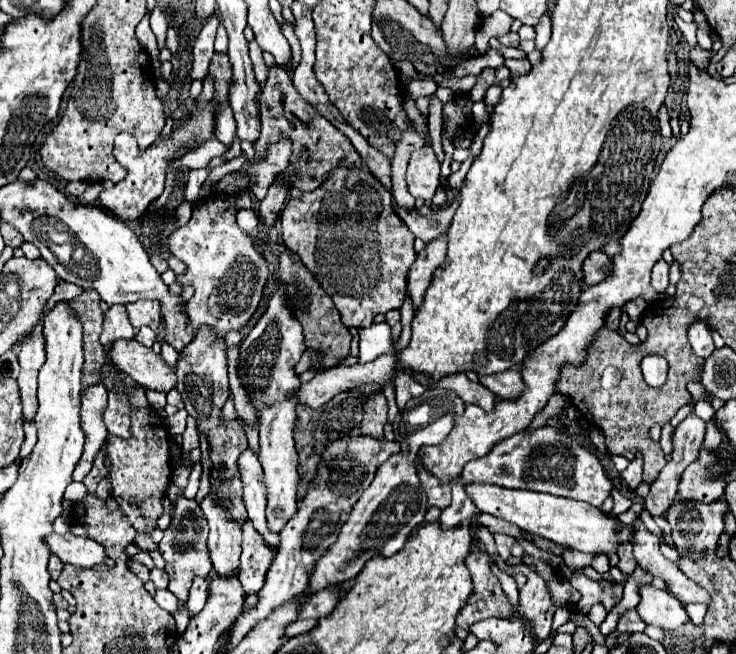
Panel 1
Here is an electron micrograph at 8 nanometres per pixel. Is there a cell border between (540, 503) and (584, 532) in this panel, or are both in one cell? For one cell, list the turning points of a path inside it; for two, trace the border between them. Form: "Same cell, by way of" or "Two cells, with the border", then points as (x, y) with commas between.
Same cell, by way of (580, 533)

